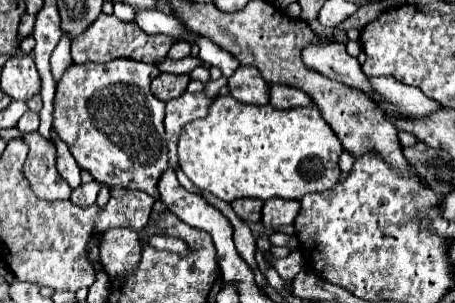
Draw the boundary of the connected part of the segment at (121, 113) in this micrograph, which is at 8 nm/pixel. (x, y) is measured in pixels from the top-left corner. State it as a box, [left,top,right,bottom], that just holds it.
[52,58,168,200]

